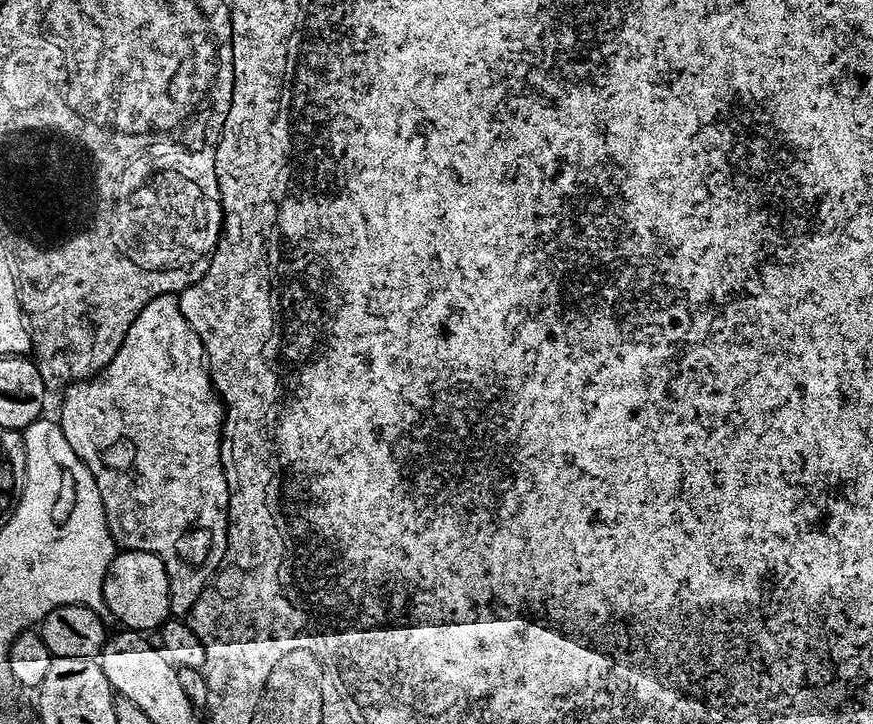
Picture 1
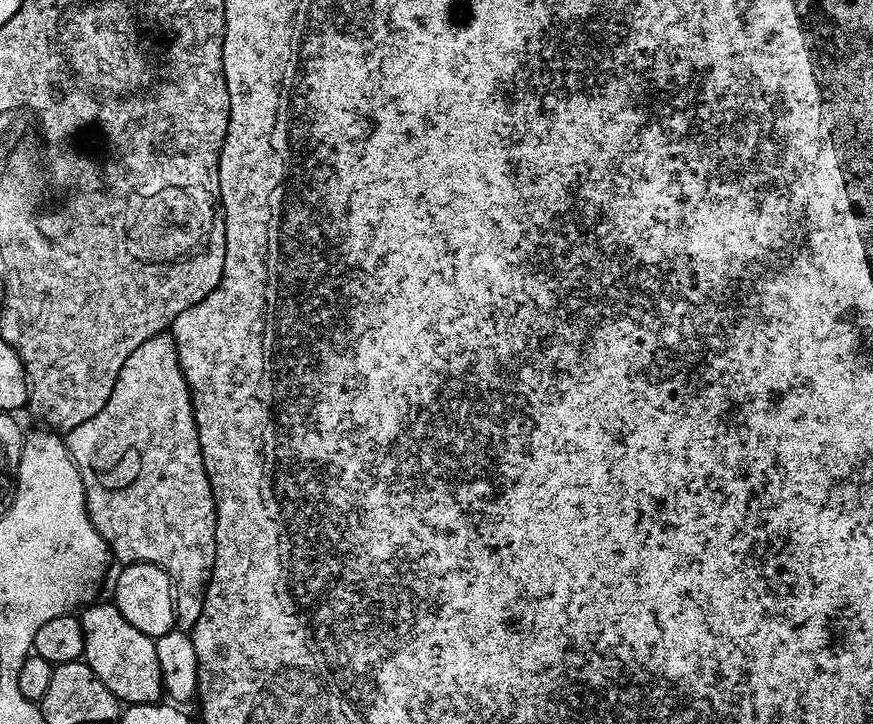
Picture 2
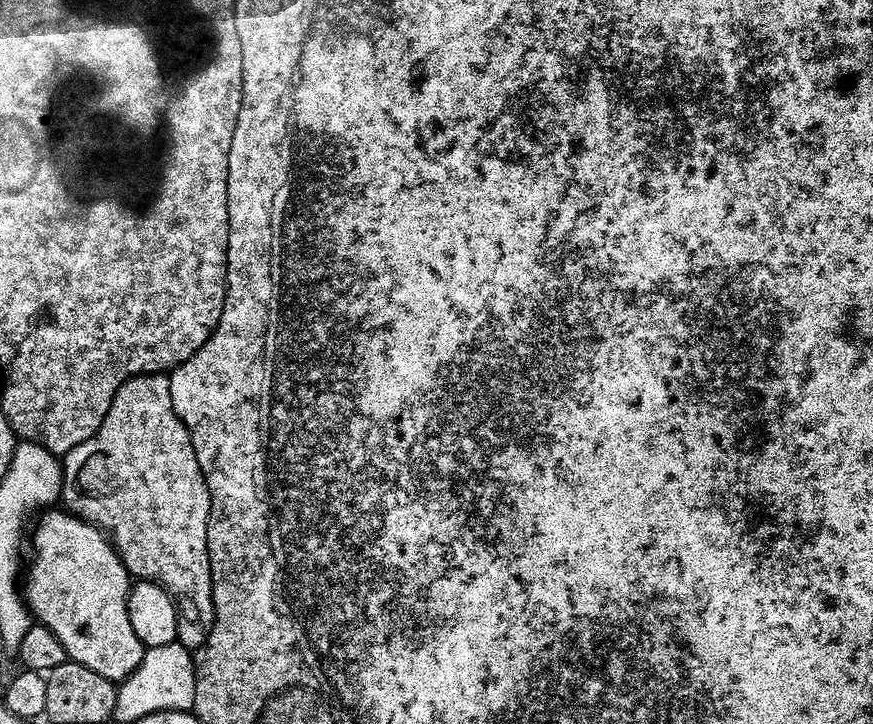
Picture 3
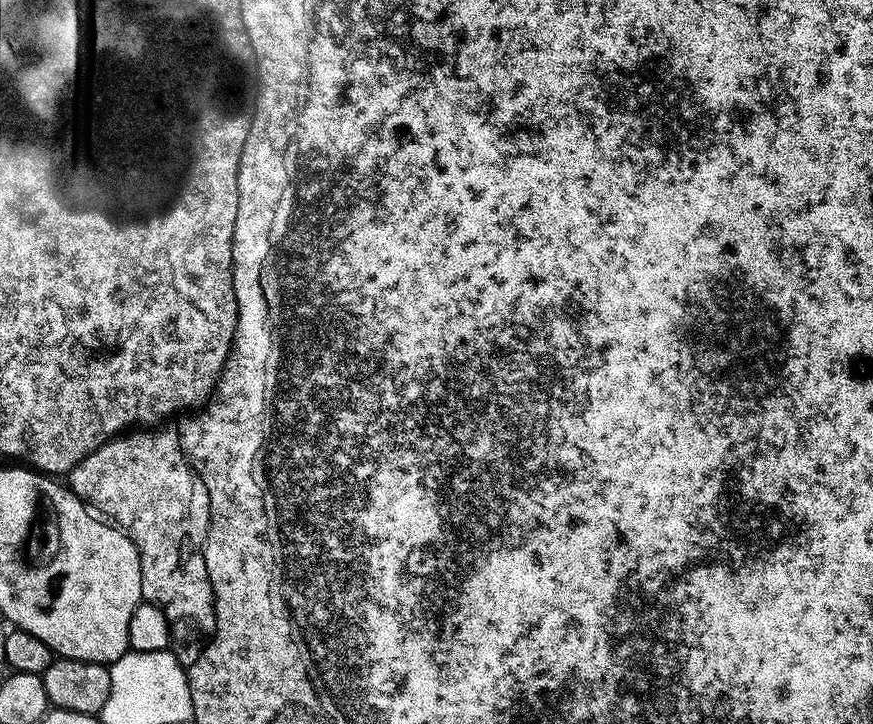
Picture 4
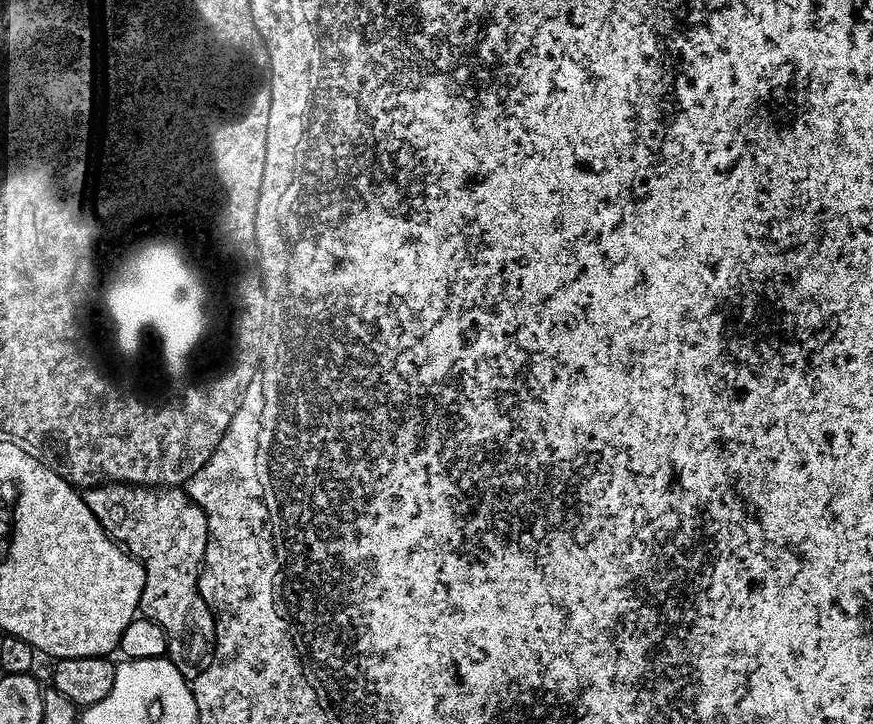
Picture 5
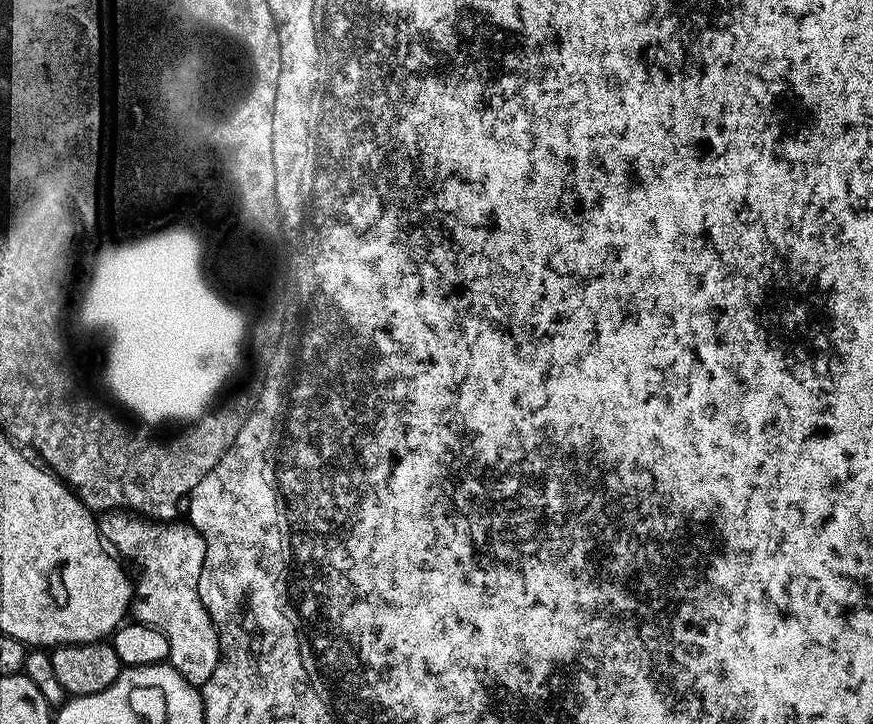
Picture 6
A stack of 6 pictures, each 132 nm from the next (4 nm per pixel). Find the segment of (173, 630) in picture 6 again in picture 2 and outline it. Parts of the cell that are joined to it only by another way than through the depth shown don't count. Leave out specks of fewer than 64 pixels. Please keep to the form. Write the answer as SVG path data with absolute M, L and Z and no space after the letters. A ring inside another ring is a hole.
M161 334L142 342L142 346L138 346L138 350L134 350L134 354L126 358L118 374L118 382L114 382L114 390L110 398L106 398L106 406L102 406L102 410L98 410L94 418L86 418L82 426L74 426L74 430L67 432L66 443L68 452L72 455L72 460L76 463L76 469L85 486L84 497L88 517L90 522L94 522L94 530L98 530L98 534L102 534L102 538L107 542L109 553L115 559L117 556L124 564L153 564L162 569L172 583L172 609L176 615L175 627L179 631L191 633L192 627L198 622L198 614L202 614L204 591L208 589L208 580L212 577L212 567L216 557L216 497L206 474L206 466L198 442L198 430L194 422L192 393L190 385L184 378L182 362L177 356L175 339L171 335Z

